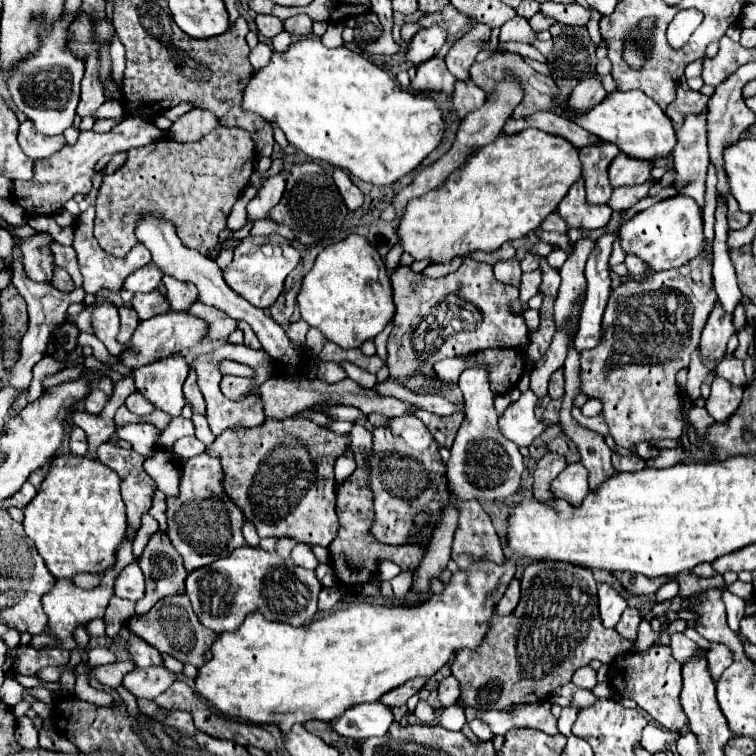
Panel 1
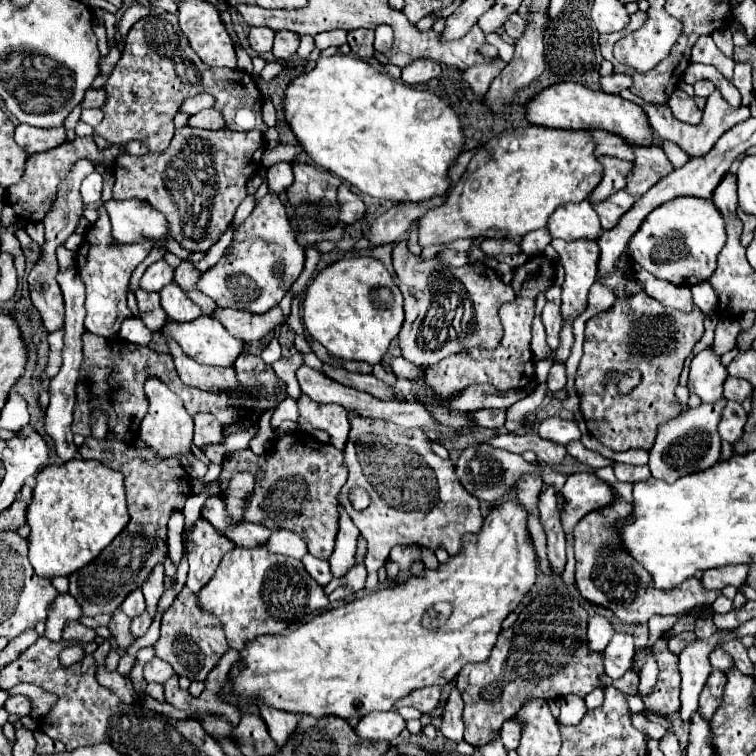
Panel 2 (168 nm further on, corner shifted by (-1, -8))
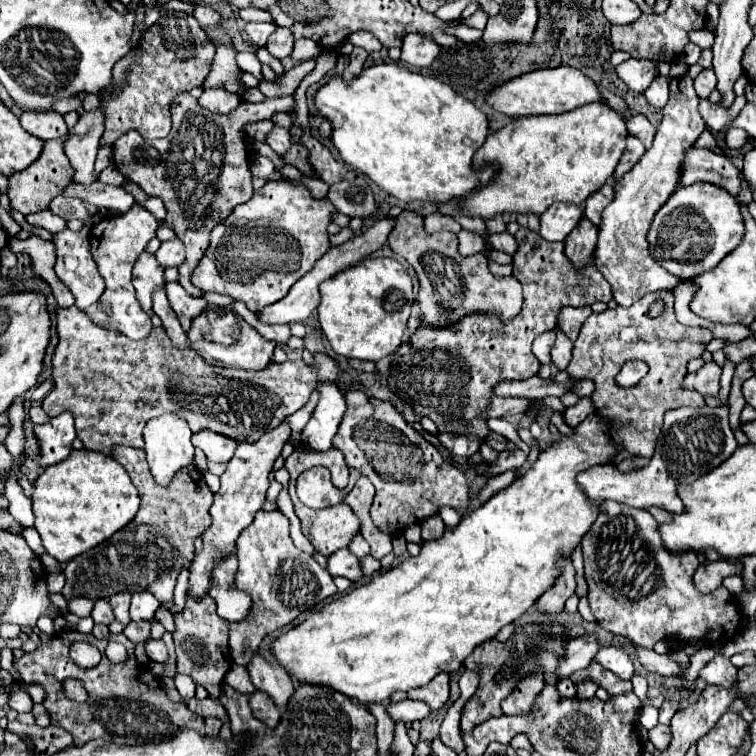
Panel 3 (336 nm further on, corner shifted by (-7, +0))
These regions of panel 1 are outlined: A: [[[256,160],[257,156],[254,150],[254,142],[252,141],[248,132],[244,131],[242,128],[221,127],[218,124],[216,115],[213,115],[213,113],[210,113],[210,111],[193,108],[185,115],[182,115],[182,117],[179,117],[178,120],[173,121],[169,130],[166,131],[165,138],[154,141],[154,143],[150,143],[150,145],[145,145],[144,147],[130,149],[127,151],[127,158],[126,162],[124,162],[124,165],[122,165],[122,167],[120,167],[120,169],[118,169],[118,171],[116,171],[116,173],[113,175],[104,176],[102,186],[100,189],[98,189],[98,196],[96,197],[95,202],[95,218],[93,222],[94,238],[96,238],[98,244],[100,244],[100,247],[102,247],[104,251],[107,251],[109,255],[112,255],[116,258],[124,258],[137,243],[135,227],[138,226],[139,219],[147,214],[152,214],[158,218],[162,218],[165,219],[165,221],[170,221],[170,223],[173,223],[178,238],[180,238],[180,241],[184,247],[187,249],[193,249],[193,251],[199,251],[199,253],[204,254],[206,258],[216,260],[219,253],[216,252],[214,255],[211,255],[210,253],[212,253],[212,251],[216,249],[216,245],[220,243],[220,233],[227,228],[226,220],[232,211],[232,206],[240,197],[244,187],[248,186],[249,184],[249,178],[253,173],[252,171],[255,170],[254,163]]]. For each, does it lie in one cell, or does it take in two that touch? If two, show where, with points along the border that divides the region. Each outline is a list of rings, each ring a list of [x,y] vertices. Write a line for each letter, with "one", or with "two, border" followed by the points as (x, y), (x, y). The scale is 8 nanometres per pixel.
A: two, border (218, 126), (194, 142), (177, 142), (171, 137), (166, 137)

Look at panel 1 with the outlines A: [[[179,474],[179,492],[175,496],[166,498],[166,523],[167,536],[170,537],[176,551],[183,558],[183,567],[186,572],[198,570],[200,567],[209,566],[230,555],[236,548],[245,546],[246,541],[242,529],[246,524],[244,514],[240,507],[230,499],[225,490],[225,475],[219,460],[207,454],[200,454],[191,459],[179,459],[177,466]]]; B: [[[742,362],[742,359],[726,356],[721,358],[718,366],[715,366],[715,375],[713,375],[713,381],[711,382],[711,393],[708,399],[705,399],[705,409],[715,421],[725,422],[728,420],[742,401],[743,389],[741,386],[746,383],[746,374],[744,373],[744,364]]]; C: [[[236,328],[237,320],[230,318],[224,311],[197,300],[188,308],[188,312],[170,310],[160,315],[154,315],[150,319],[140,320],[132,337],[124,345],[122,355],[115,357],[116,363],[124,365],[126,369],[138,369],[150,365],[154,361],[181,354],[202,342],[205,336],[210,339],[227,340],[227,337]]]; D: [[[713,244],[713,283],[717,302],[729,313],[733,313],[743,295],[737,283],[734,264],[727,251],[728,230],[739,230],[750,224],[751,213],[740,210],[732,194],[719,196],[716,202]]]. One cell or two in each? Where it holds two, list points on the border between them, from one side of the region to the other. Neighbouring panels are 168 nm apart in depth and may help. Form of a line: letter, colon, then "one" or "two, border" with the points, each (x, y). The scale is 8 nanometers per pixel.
A: one
B: two, border (715, 374), (728, 379), (734, 385), (740, 386)
C: two, border (186, 312), (198, 316), (205, 322), (205, 335)
D: two, border (724, 197), (726, 222), (729, 228)

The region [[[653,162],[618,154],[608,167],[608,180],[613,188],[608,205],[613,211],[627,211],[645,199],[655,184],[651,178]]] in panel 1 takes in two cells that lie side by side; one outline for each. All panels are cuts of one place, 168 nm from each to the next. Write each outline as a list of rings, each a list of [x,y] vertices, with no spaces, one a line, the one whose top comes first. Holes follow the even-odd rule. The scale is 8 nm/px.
[[[618,154],[608,167],[608,180],[612,188],[641,185],[650,180],[653,167],[653,162]]]
[[[650,178],[650,180],[641,183],[641,185],[613,188],[608,205],[613,211],[625,212],[627,209],[631,209],[635,203],[645,199],[645,196],[649,194],[650,188],[655,182],[654,179]]]

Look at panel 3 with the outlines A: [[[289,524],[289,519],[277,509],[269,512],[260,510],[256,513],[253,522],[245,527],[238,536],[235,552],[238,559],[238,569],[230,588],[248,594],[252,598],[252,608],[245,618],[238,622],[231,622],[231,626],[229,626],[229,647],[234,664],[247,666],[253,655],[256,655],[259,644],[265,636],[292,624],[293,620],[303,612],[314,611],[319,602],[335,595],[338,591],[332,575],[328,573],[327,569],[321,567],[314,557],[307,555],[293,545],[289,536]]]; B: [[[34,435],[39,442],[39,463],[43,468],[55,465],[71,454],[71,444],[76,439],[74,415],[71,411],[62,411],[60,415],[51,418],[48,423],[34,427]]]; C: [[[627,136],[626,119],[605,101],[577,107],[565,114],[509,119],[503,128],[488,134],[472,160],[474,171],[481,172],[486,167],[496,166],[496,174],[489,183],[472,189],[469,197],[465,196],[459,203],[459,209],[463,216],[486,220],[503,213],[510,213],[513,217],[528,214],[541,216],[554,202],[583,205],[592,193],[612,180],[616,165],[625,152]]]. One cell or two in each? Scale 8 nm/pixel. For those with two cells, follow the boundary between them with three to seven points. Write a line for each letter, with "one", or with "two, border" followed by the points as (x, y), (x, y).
A: one
B: one
C: one

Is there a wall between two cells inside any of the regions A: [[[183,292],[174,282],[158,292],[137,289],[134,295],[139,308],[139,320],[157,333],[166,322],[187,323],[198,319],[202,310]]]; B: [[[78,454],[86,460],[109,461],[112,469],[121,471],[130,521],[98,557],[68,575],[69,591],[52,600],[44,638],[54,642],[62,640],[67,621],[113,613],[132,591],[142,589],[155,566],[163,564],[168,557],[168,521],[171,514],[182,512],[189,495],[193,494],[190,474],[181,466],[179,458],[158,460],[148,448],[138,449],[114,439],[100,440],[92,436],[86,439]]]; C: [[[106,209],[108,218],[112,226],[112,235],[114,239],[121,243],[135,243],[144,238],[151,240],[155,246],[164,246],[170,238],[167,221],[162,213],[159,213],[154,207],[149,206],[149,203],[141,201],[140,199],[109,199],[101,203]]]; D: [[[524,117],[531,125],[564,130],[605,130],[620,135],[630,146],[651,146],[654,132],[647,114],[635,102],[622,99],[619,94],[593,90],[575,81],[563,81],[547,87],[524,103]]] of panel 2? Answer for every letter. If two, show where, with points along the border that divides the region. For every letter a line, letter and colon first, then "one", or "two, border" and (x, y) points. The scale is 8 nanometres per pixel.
A: two, border (158, 292), (160, 306), (166, 314), (168, 321)
B: two, border (68, 591), (78, 602), (83, 616)
C: one
D: one

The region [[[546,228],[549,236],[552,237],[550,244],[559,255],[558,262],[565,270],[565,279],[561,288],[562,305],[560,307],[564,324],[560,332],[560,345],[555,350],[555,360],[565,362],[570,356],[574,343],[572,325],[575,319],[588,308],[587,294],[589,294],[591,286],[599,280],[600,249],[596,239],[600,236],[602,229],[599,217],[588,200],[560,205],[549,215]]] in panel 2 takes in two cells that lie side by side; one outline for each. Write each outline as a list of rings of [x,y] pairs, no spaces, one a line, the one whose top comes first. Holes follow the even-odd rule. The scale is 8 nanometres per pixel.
[[[588,200],[560,205],[549,215],[546,228],[552,239],[565,241],[596,240],[602,232],[599,217]]]
[[[552,239],[550,244],[559,255],[558,262],[565,270],[565,279],[562,290],[562,305],[560,307],[562,317],[564,319],[563,328],[560,332],[560,345],[555,350],[555,360],[565,362],[570,356],[572,345],[574,343],[574,335],[572,325],[575,319],[587,309],[587,294],[591,286],[599,280],[598,263],[600,259],[600,249],[595,239],[575,239],[575,241],[565,241],[564,239]]]

